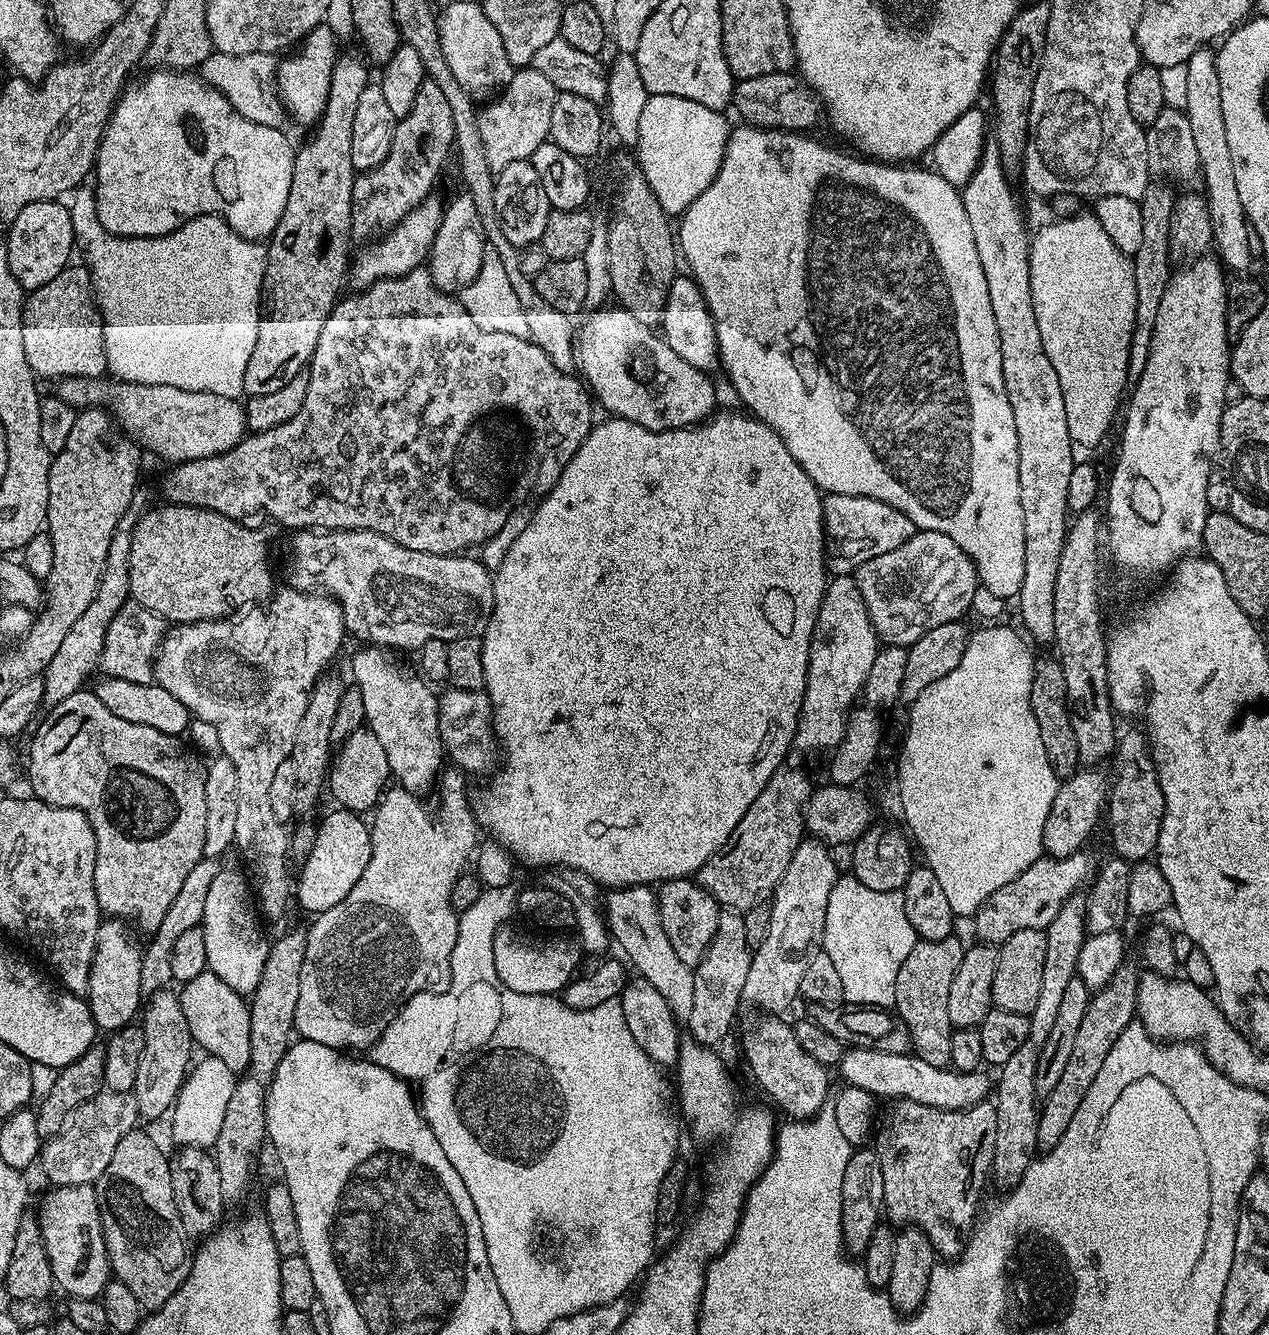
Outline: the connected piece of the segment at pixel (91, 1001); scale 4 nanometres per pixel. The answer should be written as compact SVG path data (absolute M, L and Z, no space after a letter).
M119 918L101 919L98 942L94 946L94 962L90 966L86 999L94 1014L97 1029L111 1034L137 1019L142 1008L142 944L136 941L129 925Z

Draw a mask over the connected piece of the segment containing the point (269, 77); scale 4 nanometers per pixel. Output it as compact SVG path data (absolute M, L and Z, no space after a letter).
M213 51L212 56L206 58L206 62L198 70L198 75L221 92L230 106L234 106L234 110L242 114L242 118L250 118L250 122L258 122L262 126L279 128L285 123L283 120L286 120L286 113L277 88L277 65L277 57L271 52L231 56Z

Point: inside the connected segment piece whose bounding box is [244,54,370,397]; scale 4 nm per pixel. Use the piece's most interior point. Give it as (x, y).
(307, 264)

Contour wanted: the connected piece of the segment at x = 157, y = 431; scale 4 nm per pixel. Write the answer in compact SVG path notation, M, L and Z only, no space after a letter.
M67 376L65 380L59 381L58 384L58 396L60 399L66 401L71 408L77 410L85 410L88 408L103 408L117 424L120 425L121 429L127 435L131 436L137 444L140 445L141 449L145 453L153 452L156 456L161 456L162 459L168 460L172 464L184 464L188 460L197 460L198 458L210 458L211 456L222 455L223 452L229 452L232 448L236 447L241 440L245 439L246 436L246 412L242 407L239 399L230 400L228 398L222 398L216 394L206 394L205 392L183 392L178 390L176 386L154 386L153 384L127 384L125 380L118 380L115 378L97 378L90 380L88 378L70 378Z

